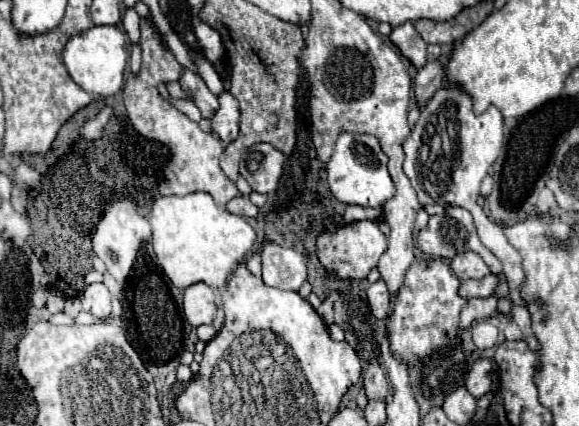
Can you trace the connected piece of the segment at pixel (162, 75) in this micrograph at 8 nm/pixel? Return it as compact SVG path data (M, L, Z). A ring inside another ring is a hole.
M141 20L141 50L143 50L141 72L139 76L131 74L129 80L125 82L123 102L133 128L139 134L147 136L149 140L165 144L173 152L173 160L171 164L167 164L163 172L165 176L159 182L159 192L163 196L185 196L191 192L207 192L219 206L225 206L231 198L241 196L235 182L231 182L219 166L219 156L223 154L225 148L219 136L215 136L213 132L203 132L197 126L197 122L189 120L183 112L179 112L159 96L157 86L161 82L167 84L179 80L183 66L175 60L175 56L167 48L163 48L161 40L157 38L157 32L151 28L147 20Z

